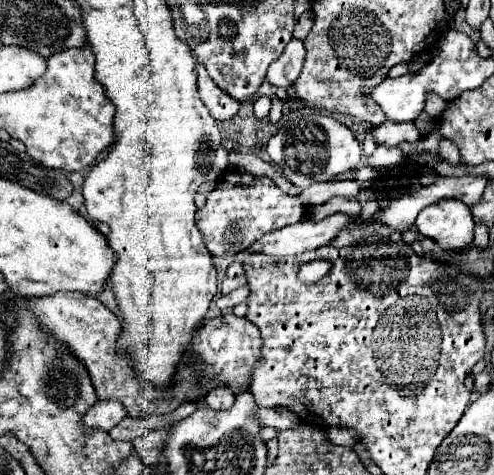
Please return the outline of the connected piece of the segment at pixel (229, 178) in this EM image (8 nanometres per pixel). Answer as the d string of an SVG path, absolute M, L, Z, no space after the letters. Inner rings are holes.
M226 171L218 181L216 189L210 191L208 201L196 213L198 229L202 231L204 243L212 255L236 255L246 251L254 239L260 239L264 233L282 229L286 225L298 223L306 213L306 207L296 199L286 195L280 187L274 185L268 177L256 177L250 173Z

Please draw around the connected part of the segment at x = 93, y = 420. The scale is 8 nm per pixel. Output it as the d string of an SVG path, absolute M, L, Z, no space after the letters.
M94 403L92 409L82 417L82 427L86 431L110 431L126 417L126 411L120 403Z

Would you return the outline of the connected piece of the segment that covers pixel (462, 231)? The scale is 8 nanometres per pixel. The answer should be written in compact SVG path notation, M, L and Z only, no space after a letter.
M440 199L438 203L426 207L420 211L420 215L416 217L416 229L424 235L430 237L434 241L438 241L444 249L464 249L472 243L474 239L474 221L472 221L472 211L468 205L464 205L458 199Z

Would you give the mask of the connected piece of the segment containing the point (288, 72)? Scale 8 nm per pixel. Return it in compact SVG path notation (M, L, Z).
M292 37L290 43L286 45L284 53L268 67L266 81L276 85L276 87L282 87L282 89L292 87L296 77L302 73L304 55L306 55L304 43L300 39L296 39L296 37Z

